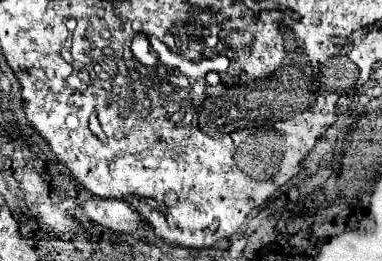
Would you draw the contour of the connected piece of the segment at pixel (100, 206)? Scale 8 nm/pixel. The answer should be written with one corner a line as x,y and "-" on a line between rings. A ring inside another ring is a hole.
88,198
80,202
84,214
112,230
120,230
124,234
136,234
142,226
140,216
122,200
104,200
104,198

